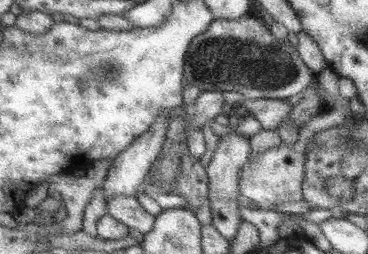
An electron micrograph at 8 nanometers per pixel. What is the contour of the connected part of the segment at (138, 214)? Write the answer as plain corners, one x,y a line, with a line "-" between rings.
119,194
113,196
106,203
106,213
131,229
136,229
141,234
153,229
155,217
139,205
135,196

